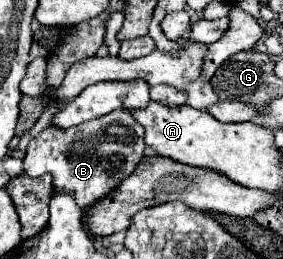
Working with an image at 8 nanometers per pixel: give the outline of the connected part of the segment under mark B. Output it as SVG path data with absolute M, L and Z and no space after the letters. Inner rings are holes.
M115 109L103 117L85 121L69 129L45 129L33 137L25 153L25 173L53 175L53 185L59 191L73 191L77 205L85 211L95 201L111 193L135 165L141 161L145 149L143 127L133 119L127 109Z

